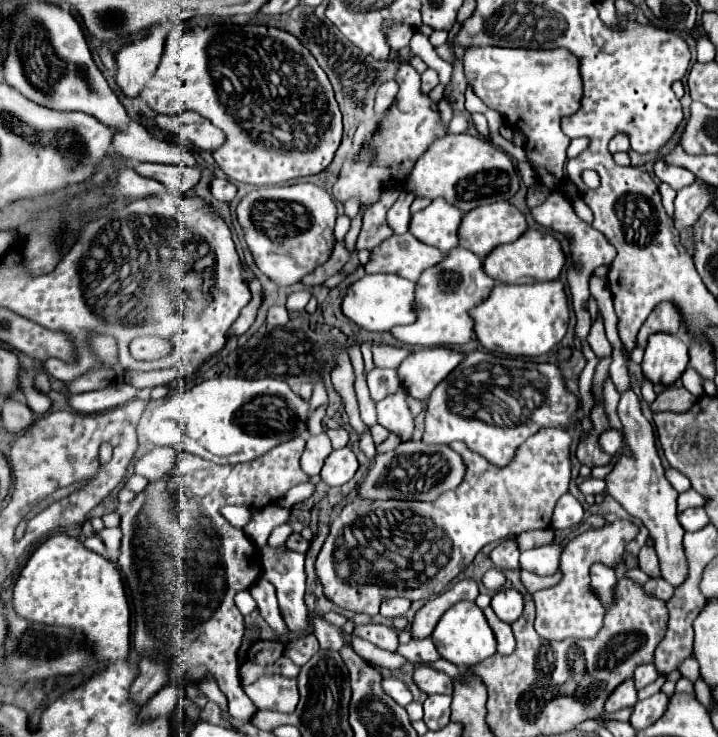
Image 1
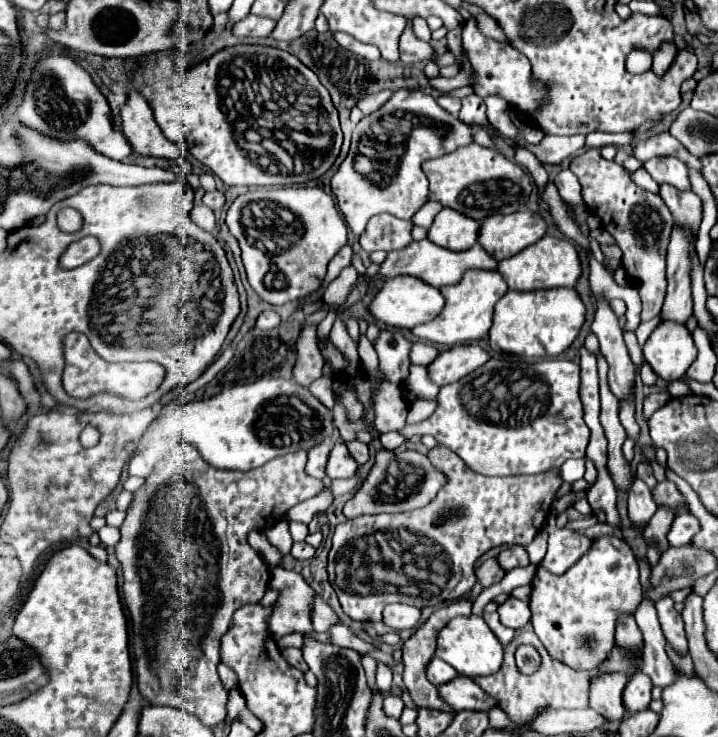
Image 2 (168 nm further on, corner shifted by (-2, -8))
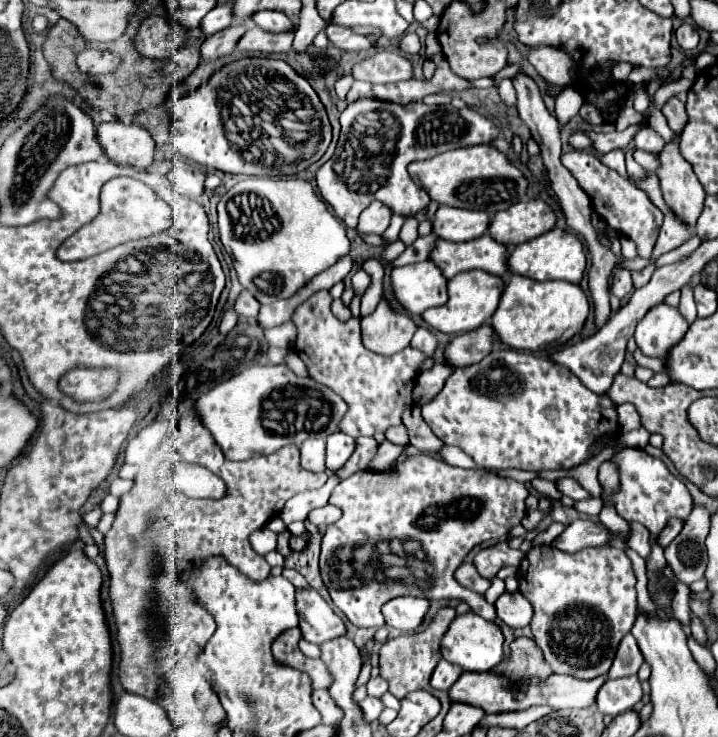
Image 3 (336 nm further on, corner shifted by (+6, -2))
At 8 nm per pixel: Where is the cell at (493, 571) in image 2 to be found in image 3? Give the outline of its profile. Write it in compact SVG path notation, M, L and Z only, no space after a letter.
M462 563L462 565L456 569L456 579L460 581L462 587L472 589L472 591L478 593L478 595L484 595L486 589L490 587L490 581L488 581L488 579L482 579L472 563Z

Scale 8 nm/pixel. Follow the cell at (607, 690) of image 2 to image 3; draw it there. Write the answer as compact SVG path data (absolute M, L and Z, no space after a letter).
M462 673L462 677L448 691L452 701L462 701L470 705L482 707L486 713L508 713L508 711L524 711L532 705L546 705L552 709L564 707L590 707L596 703L596 693L602 687L606 677L596 677L592 681L582 681L572 675L550 675L548 679L522 679L520 683L498 673Z

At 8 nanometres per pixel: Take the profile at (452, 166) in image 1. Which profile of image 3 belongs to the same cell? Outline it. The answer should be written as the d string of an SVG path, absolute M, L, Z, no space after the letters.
M492 145L452 149L432 159L412 163L408 167L408 173L412 175L412 181L422 185L430 195L430 199L436 201L438 205L478 209L490 215L494 215L496 211L504 211L510 205L522 201L528 189L528 179L524 177L524 173Z

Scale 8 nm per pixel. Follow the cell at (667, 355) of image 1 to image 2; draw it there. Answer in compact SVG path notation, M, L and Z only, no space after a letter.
M660 323L644 345L644 359L664 381L682 379L696 359L696 347L688 329L680 323Z

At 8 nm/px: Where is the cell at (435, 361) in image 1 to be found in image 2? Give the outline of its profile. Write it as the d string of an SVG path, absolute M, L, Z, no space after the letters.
M456 345L442 351L430 365L428 375L438 385L444 387L462 379L464 375L476 371L488 361L488 353L478 345Z

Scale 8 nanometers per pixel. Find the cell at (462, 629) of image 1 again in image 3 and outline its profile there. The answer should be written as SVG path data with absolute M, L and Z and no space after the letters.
M466 613L466 615L458 615L444 639L442 639L442 655L448 663L462 667L464 671L490 671L492 667L496 667L502 661L502 647L504 647L504 635L502 629L494 623L494 621L486 621L476 613Z

